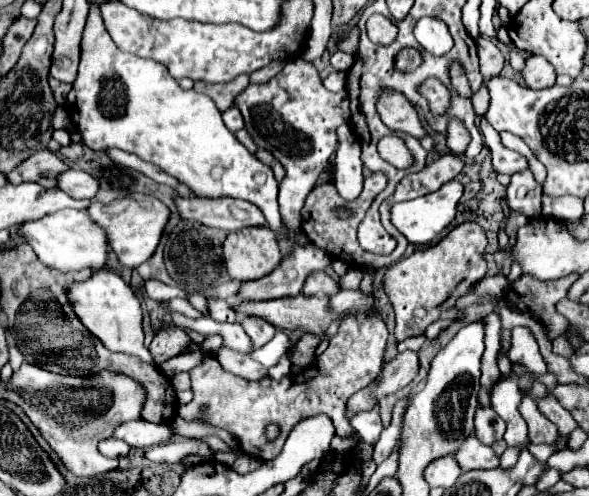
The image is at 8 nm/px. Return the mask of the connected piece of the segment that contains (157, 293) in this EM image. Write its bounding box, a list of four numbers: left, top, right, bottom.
[145,280,189,302]

